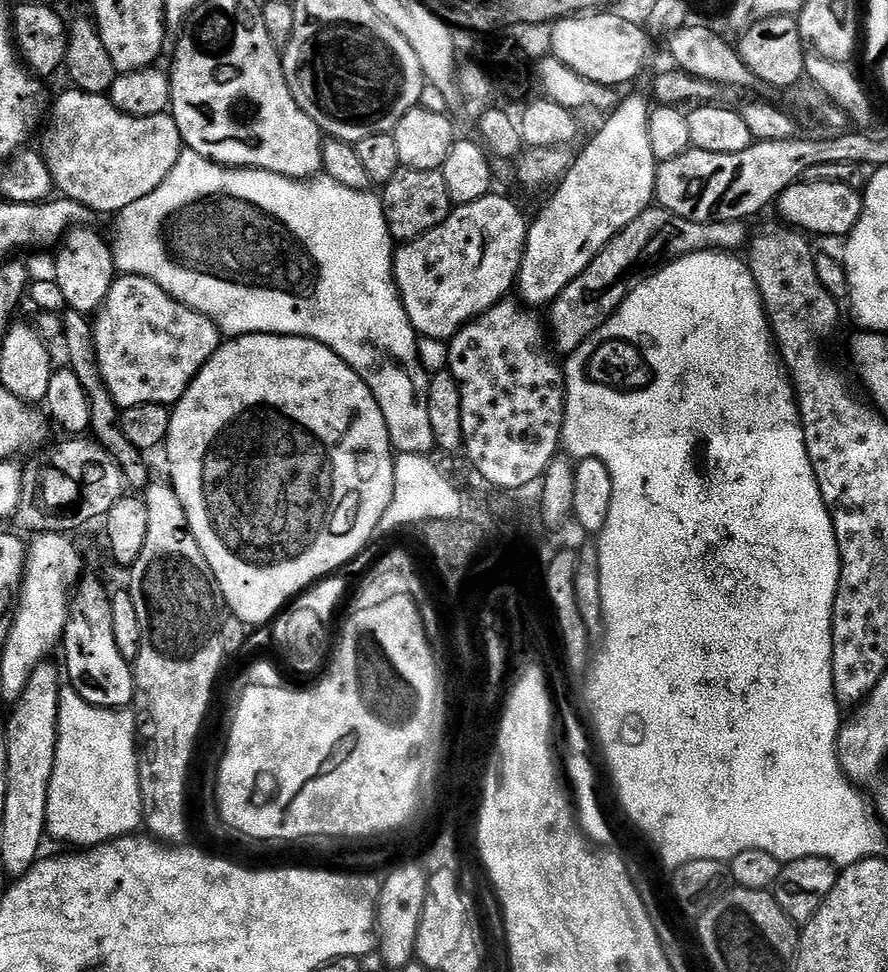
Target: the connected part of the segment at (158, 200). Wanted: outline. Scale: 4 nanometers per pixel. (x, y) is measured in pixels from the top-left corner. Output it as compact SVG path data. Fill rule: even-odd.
M187 150L181 151L181 156L177 158L176 165L168 172L168 177L161 182L160 185L153 187L151 190L145 192L142 199L134 202L130 207L125 208L123 212L119 213L118 220L120 225L116 228L116 244L114 240L114 259L116 267L121 273L130 276L141 276L146 278L150 282L154 282L162 290L166 290L166 294L170 294L176 299L179 304L185 304L187 308L191 308L193 312L204 316L208 320L213 320L222 331L225 332L225 337L235 338L238 336L304 336L308 340L317 340L319 344L324 344L329 348L341 362L348 365L353 371L360 376L360 381L364 383L368 390L371 392L371 399L376 401L376 412L378 416L384 419L384 428L388 431L388 438L391 444L396 448L397 453L416 453L419 455L429 455L431 449L435 449L437 445L436 435L431 428L431 422L428 418L422 418L422 404L419 399L416 398L413 383L410 382L410 378L407 376L407 372L404 367L401 367L403 362L414 362L415 357L422 356L422 350L418 347L420 342L419 333L409 323L404 313L404 308L400 305L399 295L394 287L394 281L390 275L390 260L386 255L384 256L372 256L372 220L368 217L368 208L364 205L365 193L358 189L347 188L344 184L341 184L339 179L332 178L332 180L320 180L321 178L312 178L307 182L302 180L293 180L290 176L283 176L282 174L274 174L273 172L267 172L266 170L258 170L257 168L225 168L223 164L216 164L213 160L208 160L204 156L199 156L197 152L190 152Z

